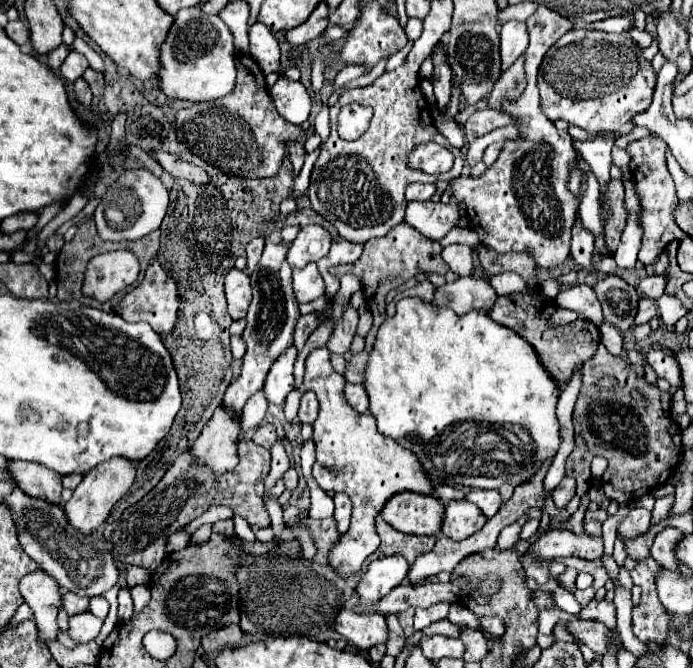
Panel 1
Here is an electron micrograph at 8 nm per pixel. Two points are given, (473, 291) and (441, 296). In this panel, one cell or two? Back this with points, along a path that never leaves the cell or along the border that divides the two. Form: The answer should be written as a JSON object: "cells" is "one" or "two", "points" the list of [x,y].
{"cells":"one","points":[[472,289]]}

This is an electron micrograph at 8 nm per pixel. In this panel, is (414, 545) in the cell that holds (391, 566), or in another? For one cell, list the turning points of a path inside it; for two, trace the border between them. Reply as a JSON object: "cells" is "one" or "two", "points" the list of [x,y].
{"cells":"two","points":[[362,571],[367,570],[367,566],[373,560],[394,555],[401,555],[402,557],[404,557],[407,560],[407,563],[409,563],[409,566]]}

